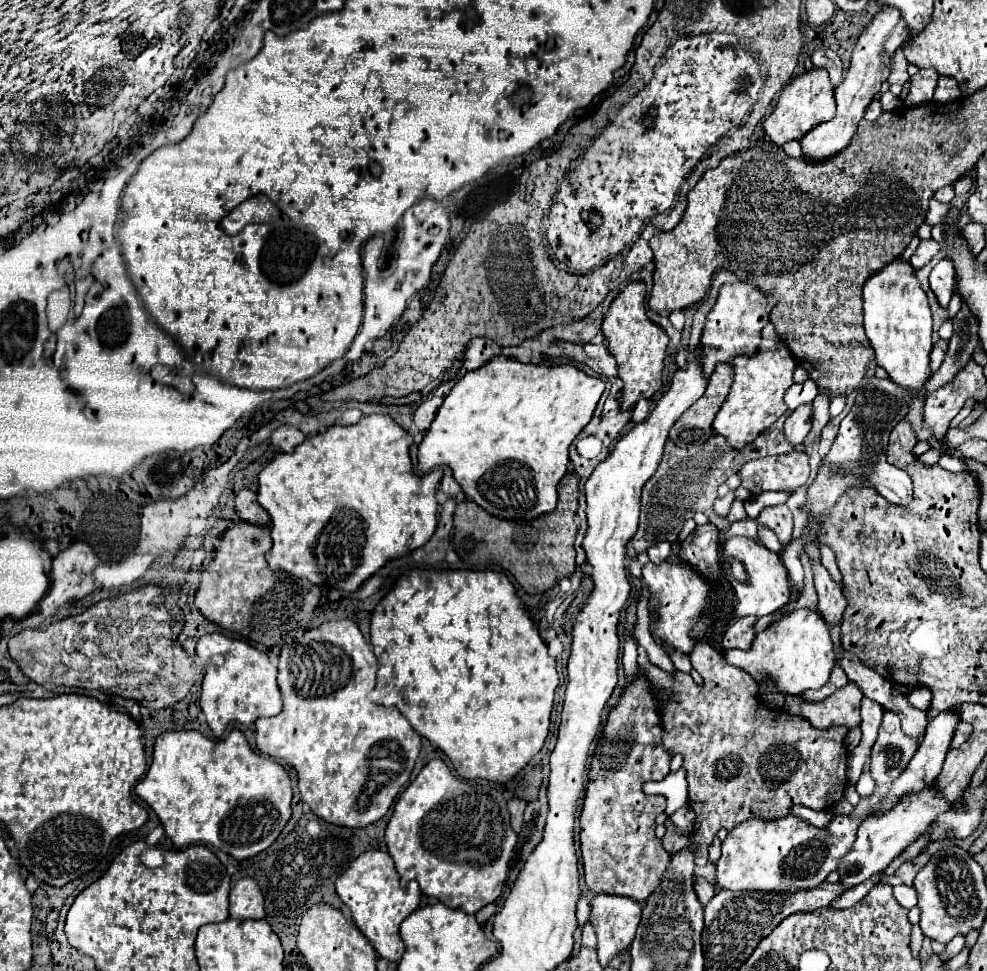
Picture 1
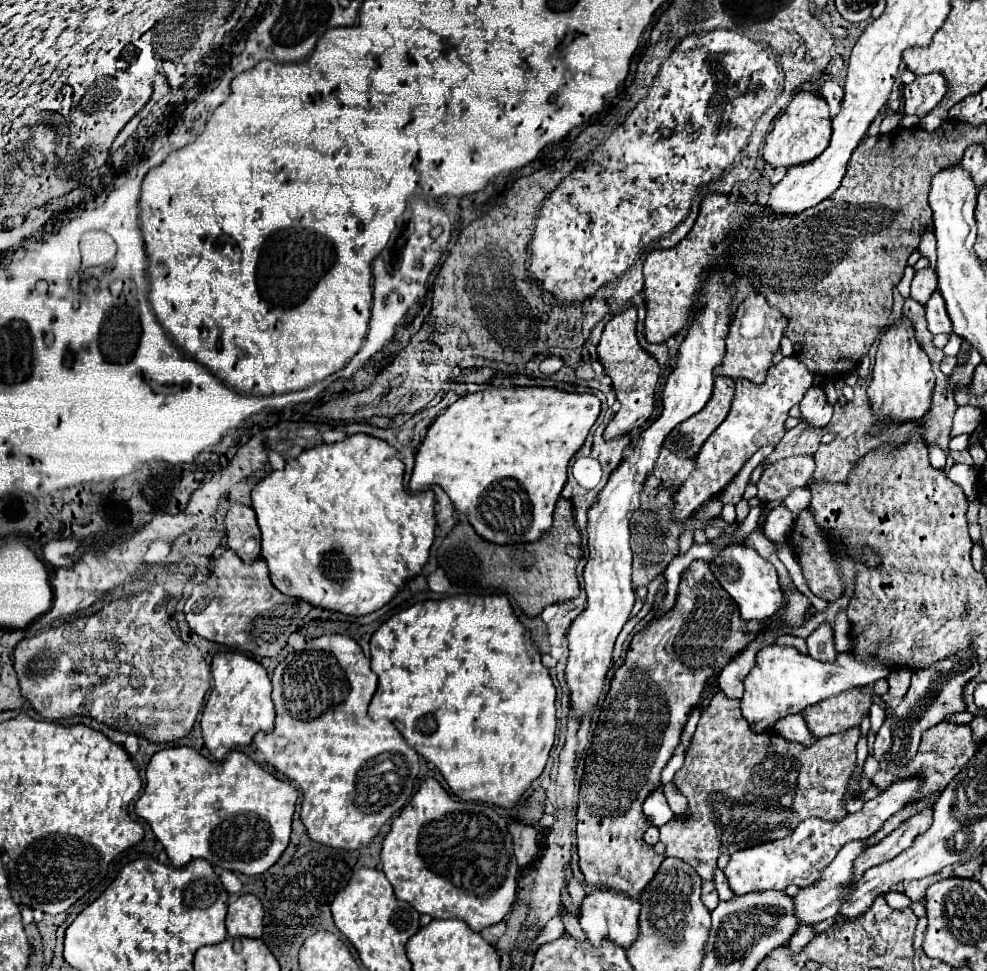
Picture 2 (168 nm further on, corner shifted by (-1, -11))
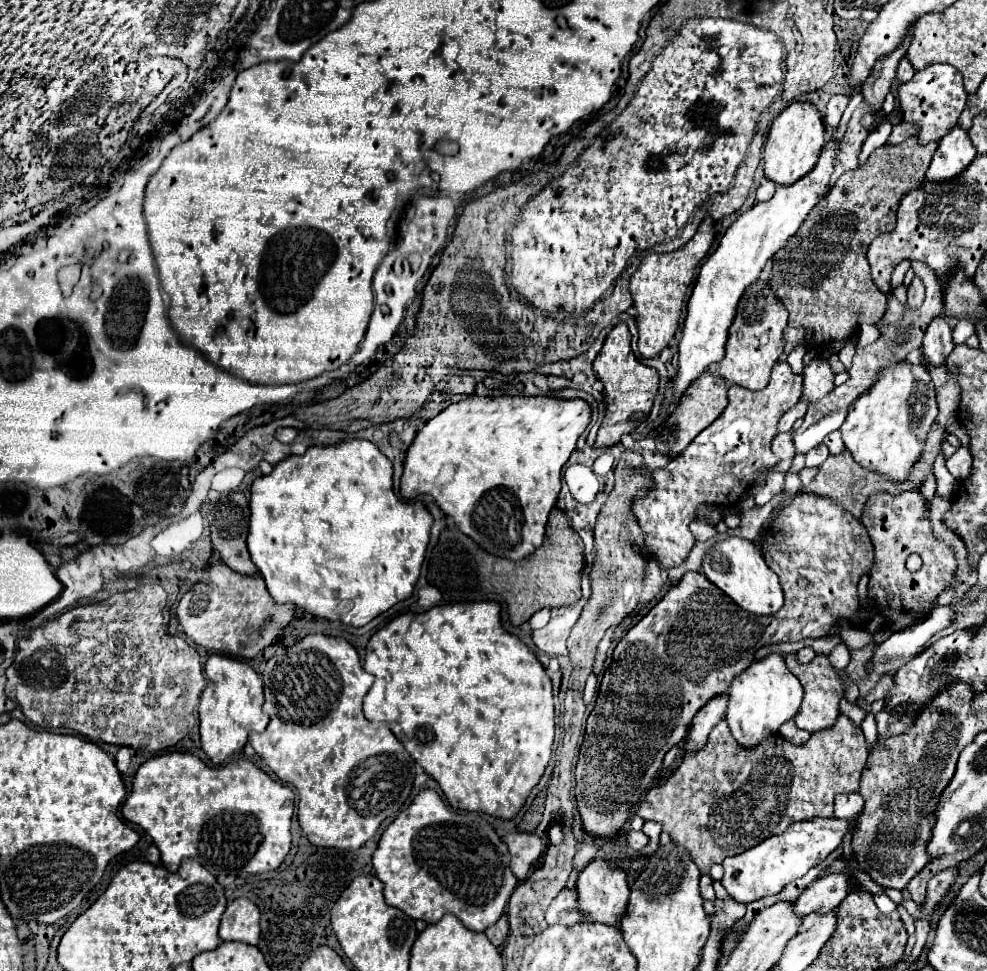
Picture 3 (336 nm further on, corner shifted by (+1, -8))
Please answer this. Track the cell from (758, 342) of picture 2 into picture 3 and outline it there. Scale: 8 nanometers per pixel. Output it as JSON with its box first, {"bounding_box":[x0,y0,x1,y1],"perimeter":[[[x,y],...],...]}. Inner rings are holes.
{"bounding_box":[708,281,788,391],"perimeter":[[[754,281],[736,307],[734,325],[728,329],[728,345],[722,361],[708,367],[710,373],[726,379],[726,383],[740,385],[750,391],[760,391],[770,381],[770,369],[784,351],[784,329],[788,321],[788,311],[772,293],[770,285],[764,281]]]}

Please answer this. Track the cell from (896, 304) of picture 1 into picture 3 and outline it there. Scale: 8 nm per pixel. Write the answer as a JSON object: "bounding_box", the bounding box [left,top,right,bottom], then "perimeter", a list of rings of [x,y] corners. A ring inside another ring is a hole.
{"bounding_box":[840,361,936,483],"perimeter":[[[900,361],[880,371],[870,393],[856,399],[856,407],[850,407],[840,433],[844,447],[860,467],[900,483],[908,479],[914,463],[922,457],[924,441],[936,415],[936,389],[928,369]]]}

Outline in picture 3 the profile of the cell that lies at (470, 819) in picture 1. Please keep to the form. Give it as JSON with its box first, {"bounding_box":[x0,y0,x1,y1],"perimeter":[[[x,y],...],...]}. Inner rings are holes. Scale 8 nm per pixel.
{"bounding_box":[372,789,518,931],"perimeter":[[[422,789],[414,801],[386,827],[378,849],[374,851],[372,865],[376,877],[384,883],[384,897],[390,907],[396,907],[408,917],[422,919],[426,923],[436,923],[442,915],[450,913],[472,931],[486,931],[490,925],[494,925],[500,919],[514,887],[518,885],[510,871],[508,847],[488,825],[484,815],[452,809],[434,789]]]}

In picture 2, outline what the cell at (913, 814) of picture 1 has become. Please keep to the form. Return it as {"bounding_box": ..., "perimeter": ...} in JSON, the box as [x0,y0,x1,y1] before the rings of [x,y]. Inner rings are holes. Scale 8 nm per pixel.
{"bounding_box":[792,840,866,924],"perimeter":[[[854,840],[854,842],[846,844],[836,854],[836,860],[832,860],[832,864],[816,880],[816,884],[802,888],[794,896],[794,910],[792,912],[800,918],[800,922],[814,924],[814,922],[822,922],[822,920],[838,914],[838,904],[842,904],[842,896],[846,896],[846,892],[850,892],[850,888],[854,886],[854,862],[858,856],[864,854],[864,850],[866,850],[866,840]]]}

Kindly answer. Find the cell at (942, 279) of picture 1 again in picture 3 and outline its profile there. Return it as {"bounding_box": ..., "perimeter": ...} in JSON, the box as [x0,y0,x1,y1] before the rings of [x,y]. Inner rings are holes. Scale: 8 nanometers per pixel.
{"bounding_box":[922,317,954,367],"perimeter":[[[940,317],[932,321],[932,325],[926,329],[924,343],[922,343],[922,357],[926,367],[940,367],[946,365],[948,353],[952,353],[954,343],[952,343],[952,329],[948,323]]]}

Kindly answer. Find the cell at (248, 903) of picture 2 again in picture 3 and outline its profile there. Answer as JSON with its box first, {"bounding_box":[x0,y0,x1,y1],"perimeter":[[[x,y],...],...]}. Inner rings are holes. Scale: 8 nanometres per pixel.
{"bounding_box":[220,897,260,945],"perimeter":[[[240,897],[228,903],[220,921],[222,941],[240,941],[246,945],[256,945],[260,939],[260,911],[258,907]]]}

